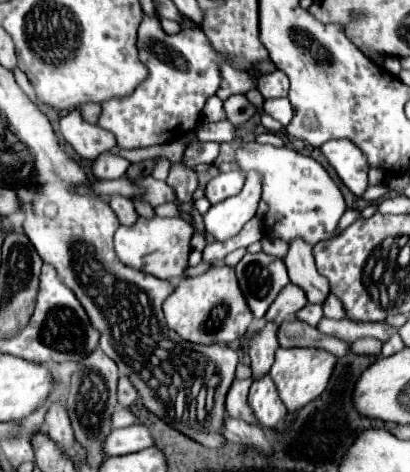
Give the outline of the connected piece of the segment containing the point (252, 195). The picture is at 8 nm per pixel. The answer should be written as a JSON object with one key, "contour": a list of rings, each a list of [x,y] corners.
{"contour":[[[253,170],[245,172],[243,190],[237,196],[227,198],[225,202],[213,204],[203,216],[205,230],[221,242],[235,236],[243,228],[243,224],[255,216],[257,204],[261,200],[261,186],[263,178],[259,178],[259,174],[255,174]]]}

